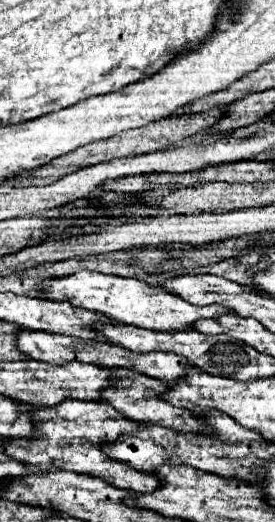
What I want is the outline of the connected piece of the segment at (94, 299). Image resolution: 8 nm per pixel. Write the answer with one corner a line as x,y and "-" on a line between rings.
86,269
76,275
70,275
70,277
48,279
42,283
42,289
46,293
46,299
68,301
74,307
104,313
126,325
154,329
154,331
168,331
168,333
190,331
198,319
212,319
212,317
232,313
232,309
224,309
222,305
206,305
206,307
192,305
192,303
184,301
182,297
176,297
176,293
168,293
164,289
150,287
148,283
138,281
138,279
102,275
102,273
86,271

